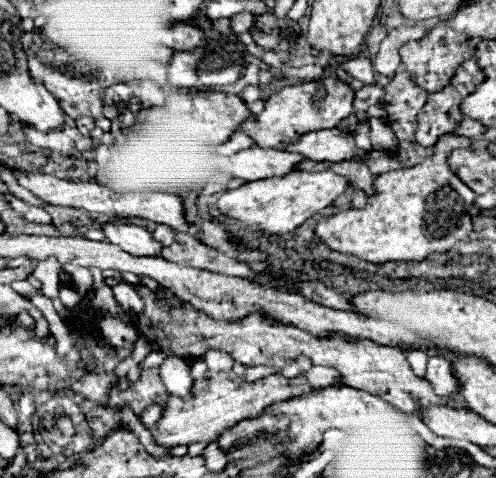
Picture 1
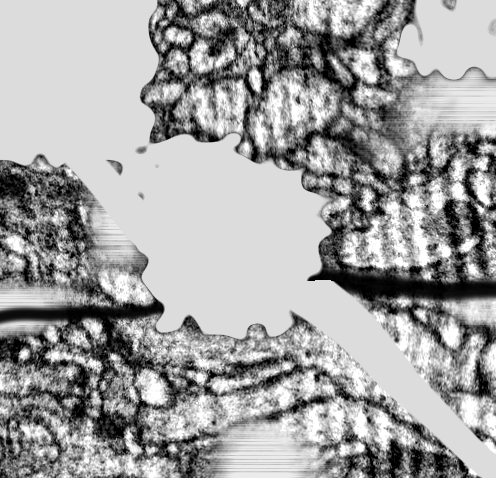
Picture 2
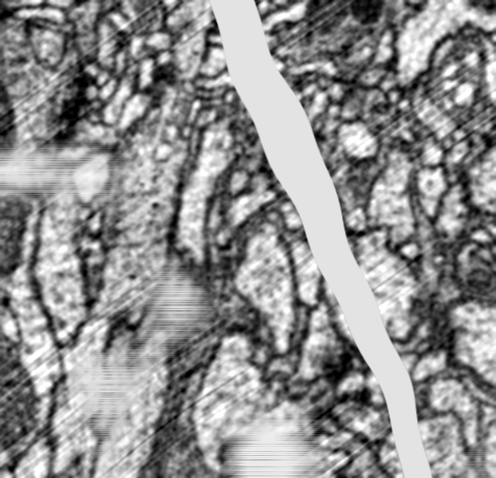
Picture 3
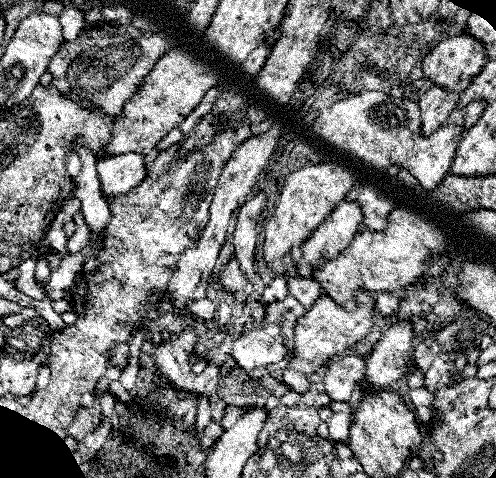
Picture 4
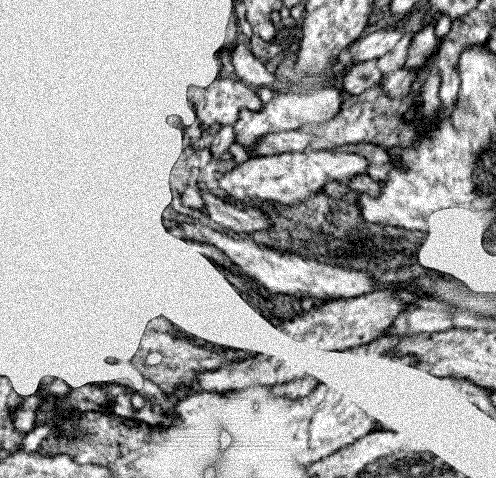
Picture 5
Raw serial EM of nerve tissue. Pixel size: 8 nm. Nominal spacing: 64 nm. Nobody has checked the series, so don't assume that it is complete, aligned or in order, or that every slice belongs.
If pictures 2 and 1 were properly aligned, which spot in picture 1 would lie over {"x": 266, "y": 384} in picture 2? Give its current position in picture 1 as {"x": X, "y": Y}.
{"x": 288, "y": 373}

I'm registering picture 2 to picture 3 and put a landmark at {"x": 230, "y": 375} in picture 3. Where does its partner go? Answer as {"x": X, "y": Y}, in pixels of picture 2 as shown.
{"x": 384, "y": 241}

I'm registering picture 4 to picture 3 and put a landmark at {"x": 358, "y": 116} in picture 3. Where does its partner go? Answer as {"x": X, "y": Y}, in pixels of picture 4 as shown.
{"x": 239, "y": 373}

